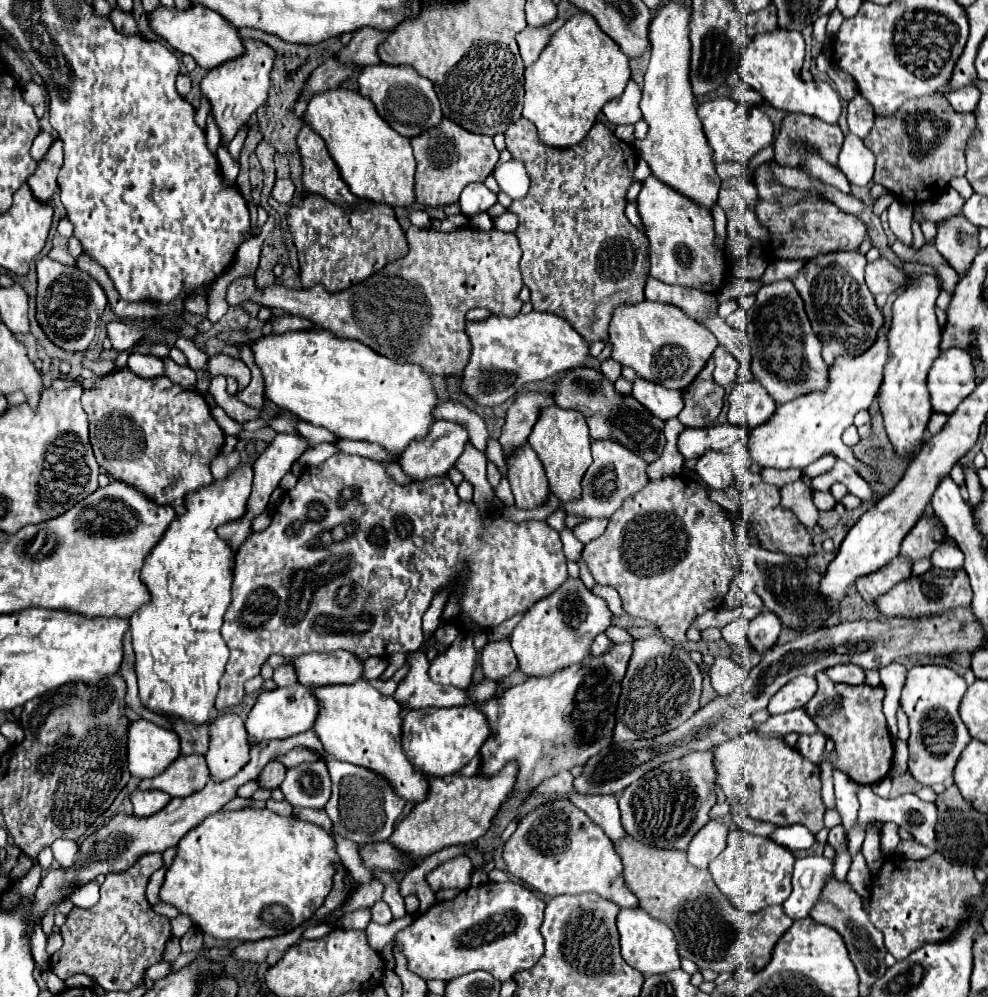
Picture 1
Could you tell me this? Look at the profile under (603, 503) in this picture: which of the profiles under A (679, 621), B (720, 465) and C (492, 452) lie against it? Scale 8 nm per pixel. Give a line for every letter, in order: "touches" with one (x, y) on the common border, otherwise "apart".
A: touches (627, 498)
B: apart
C: apart

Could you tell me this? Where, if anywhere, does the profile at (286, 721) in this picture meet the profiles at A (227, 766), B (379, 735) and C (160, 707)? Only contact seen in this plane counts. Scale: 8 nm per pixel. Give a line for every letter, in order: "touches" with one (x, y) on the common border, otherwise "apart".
A: touches (245, 728)
B: touches (319, 705)
C: apart

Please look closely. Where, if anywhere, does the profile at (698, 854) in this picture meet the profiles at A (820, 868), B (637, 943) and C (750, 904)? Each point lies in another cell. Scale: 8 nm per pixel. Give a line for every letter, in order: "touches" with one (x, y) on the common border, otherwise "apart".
A: apart
B: apart
C: touches (721, 850)

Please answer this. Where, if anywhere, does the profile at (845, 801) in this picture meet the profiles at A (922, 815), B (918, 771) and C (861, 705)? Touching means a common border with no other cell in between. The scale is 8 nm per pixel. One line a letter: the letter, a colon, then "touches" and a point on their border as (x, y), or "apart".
A: touches (858, 801)
B: apart
C: touches (845, 774)

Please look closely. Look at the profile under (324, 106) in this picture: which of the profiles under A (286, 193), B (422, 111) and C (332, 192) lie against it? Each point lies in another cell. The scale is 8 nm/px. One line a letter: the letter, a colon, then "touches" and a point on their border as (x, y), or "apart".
A: apart
B: touches (380, 116)
C: touches (331, 158)

